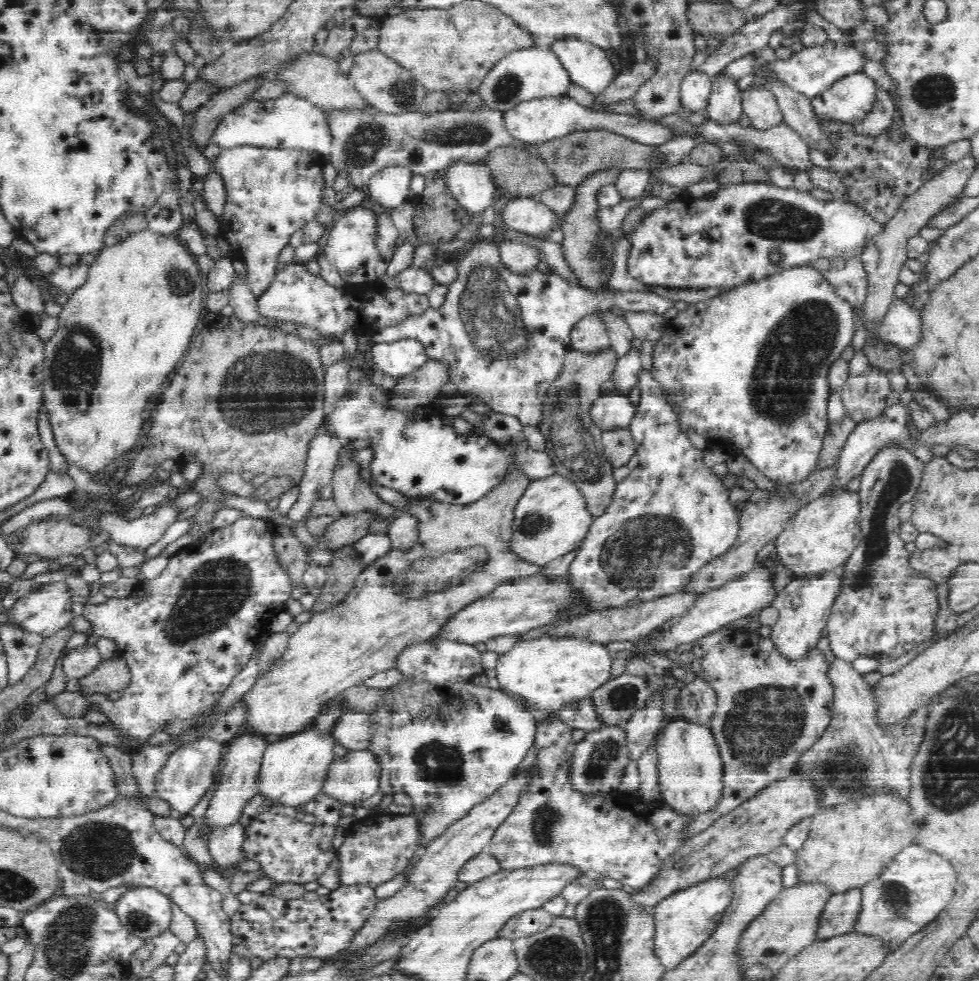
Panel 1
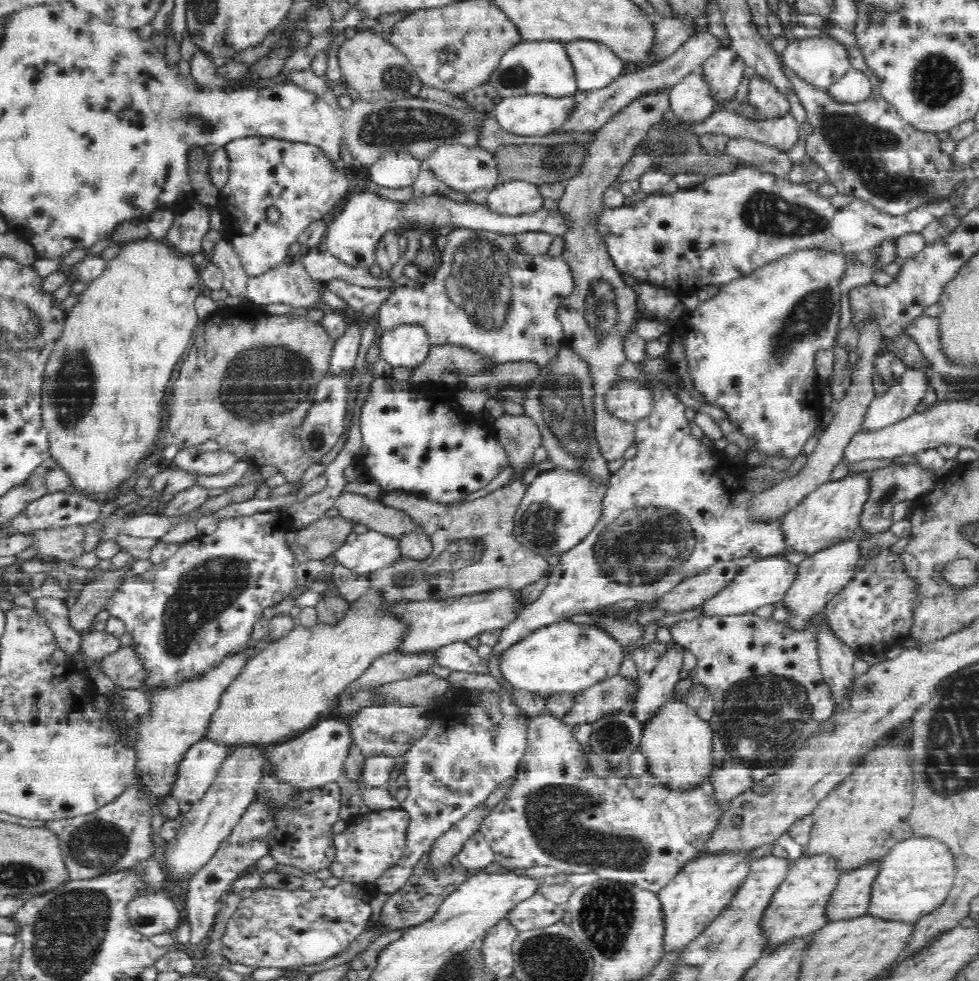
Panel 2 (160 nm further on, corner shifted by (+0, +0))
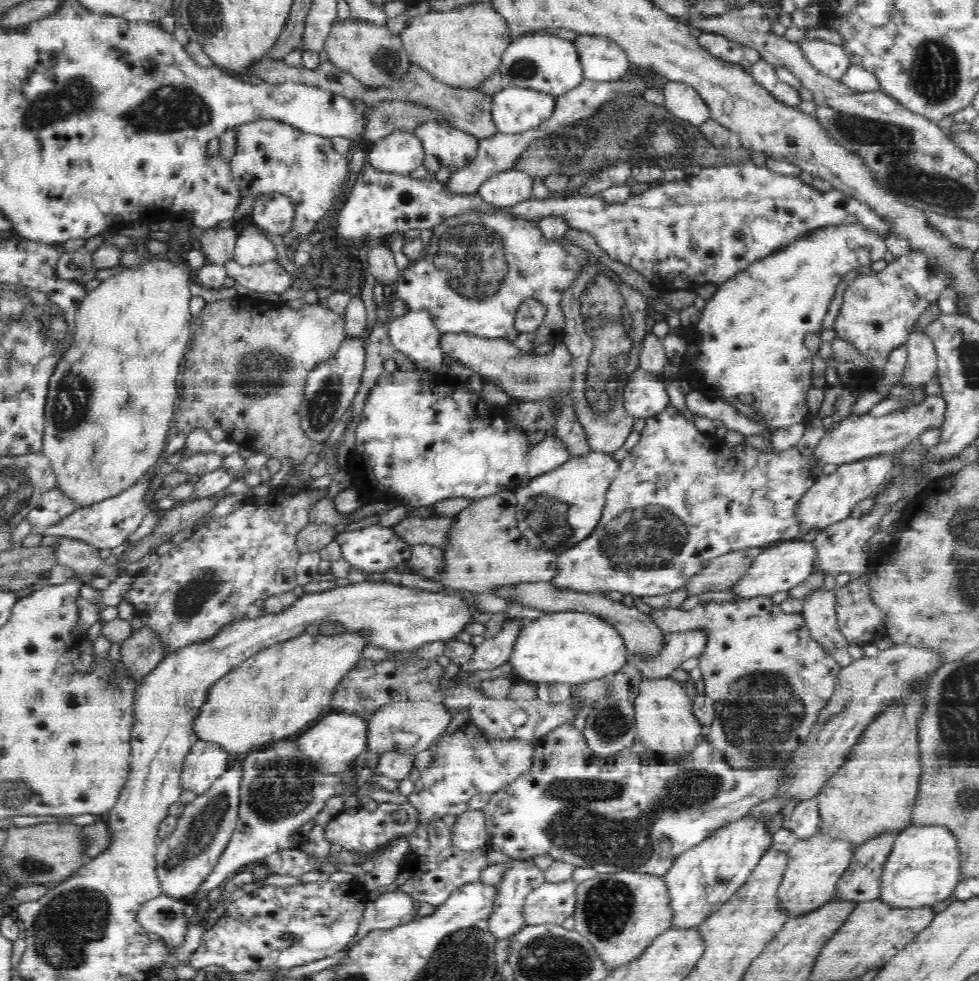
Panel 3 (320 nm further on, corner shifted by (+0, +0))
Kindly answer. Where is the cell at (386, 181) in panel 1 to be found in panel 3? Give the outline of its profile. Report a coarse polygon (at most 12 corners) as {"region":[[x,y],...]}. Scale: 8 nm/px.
{"region":[[400,131],[366,154],[374,171],[410,176],[423,165],[419,137]]}

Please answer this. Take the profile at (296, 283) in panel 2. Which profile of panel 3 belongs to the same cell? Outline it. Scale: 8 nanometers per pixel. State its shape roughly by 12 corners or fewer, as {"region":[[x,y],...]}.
{"region":[[277,261],[230,262],[228,277],[255,293],[282,295],[295,276]]}

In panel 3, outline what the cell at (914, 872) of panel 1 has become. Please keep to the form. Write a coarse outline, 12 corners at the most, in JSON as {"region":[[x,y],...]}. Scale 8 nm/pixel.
{"region":[[911,825],[896,835],[878,901],[932,907],[960,877],[954,835]]}

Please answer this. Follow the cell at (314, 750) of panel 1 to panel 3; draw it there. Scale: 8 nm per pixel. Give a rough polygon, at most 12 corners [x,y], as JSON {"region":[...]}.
{"region":[[324,714],[296,740],[321,776],[348,772],[367,750],[366,721]]}

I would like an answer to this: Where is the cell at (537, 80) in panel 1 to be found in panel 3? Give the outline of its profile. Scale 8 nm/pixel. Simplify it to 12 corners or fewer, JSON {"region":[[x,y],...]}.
{"region":[[513,39],[505,86],[556,98],[584,81],[573,41]]}

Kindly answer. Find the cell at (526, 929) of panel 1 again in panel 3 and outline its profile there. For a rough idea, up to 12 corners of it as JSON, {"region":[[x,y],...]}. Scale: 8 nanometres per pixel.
{"region":[[545,883],[522,906],[525,926],[561,925],[577,886]]}

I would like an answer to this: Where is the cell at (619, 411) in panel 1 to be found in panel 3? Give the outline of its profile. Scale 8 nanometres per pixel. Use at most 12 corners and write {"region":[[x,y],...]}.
{"region":[[636,369],[622,390],[623,408],[648,419],[669,404],[663,380]]}

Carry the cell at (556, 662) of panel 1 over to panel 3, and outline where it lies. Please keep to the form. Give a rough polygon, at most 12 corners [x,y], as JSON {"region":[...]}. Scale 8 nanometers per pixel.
{"region":[[590,615],[527,622],[508,658],[519,680],[572,688],[627,663]]}

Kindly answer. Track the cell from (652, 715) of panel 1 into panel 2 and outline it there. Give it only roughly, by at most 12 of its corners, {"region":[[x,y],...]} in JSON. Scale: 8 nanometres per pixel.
{"region":[[650,643],[630,654],[640,732],[676,697],[684,649]]}

